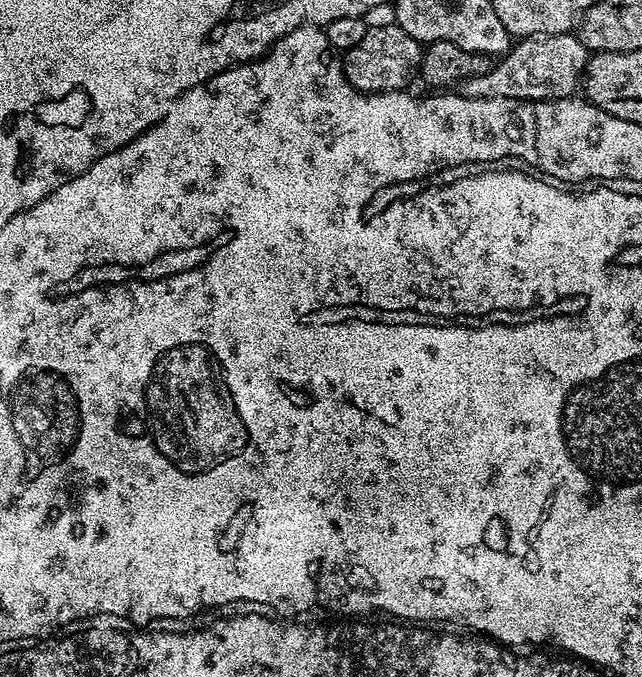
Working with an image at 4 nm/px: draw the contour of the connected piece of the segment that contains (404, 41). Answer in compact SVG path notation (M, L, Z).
M394 22L369 27L357 45L345 51L342 56L344 77L360 92L394 92L409 87L408 79L419 69L425 49L419 40L410 38Z

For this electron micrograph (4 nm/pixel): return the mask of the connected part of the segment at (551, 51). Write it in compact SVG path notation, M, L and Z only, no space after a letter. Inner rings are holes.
M579 35L530 36L513 43L488 71L463 81L458 92L466 98L487 100L496 96L511 100L562 100L571 97L575 93L572 91L581 87L589 59L588 48Z

